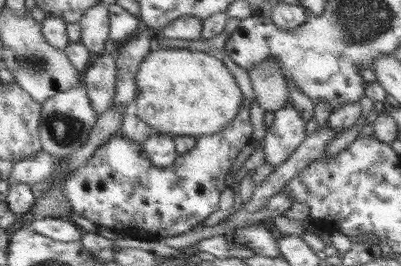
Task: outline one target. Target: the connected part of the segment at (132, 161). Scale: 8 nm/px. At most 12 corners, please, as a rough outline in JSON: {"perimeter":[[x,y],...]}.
{"perimeter":[[249,106],[167,168],[119,133],[61,177],[118,237],[202,227],[252,139]]}

